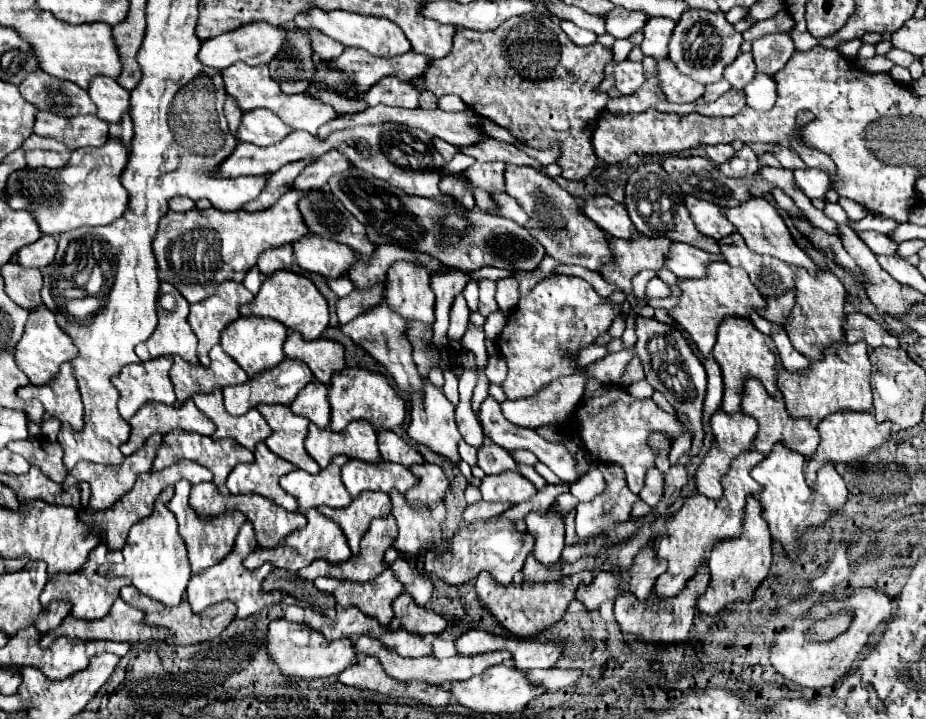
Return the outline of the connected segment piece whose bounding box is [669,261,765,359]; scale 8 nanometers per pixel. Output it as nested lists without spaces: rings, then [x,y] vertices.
[[[711,263],[707,267],[705,277],[701,279],[681,279],[679,287],[683,291],[683,297],[677,307],[669,311],[669,315],[691,335],[695,341],[697,349],[705,359],[711,357],[715,339],[717,339],[717,329],[725,317],[743,317],[749,319],[749,313],[761,311],[765,307],[765,299],[759,295],[759,291],[753,287],[749,281],[747,273],[731,267],[729,263]]]

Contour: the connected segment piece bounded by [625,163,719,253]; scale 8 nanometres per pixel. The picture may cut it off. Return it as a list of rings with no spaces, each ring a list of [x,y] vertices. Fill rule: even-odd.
[[[645,163],[641,165],[627,181],[625,185],[625,207],[629,211],[629,217],[635,225],[635,229],[645,237],[669,237],[671,241],[689,243],[693,247],[699,247],[707,253],[719,253],[719,245],[713,237],[705,237],[697,231],[693,225],[693,219],[689,217],[689,211],[685,209],[685,193],[681,187],[665,173],[665,169],[659,163]]]

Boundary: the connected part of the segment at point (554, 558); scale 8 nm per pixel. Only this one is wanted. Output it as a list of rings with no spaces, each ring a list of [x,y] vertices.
[[[529,513],[525,517],[525,523],[527,523],[527,531],[533,533],[533,539],[535,539],[533,555],[537,557],[537,561],[543,565],[557,563],[561,557],[561,551],[565,547],[563,521],[555,515],[547,515],[547,513],[543,513],[543,515]]]

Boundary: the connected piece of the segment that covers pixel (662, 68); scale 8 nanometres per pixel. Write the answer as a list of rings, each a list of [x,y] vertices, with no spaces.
[[[669,59],[659,61],[659,81],[663,93],[671,103],[693,103],[705,91],[705,85],[679,73]]]

